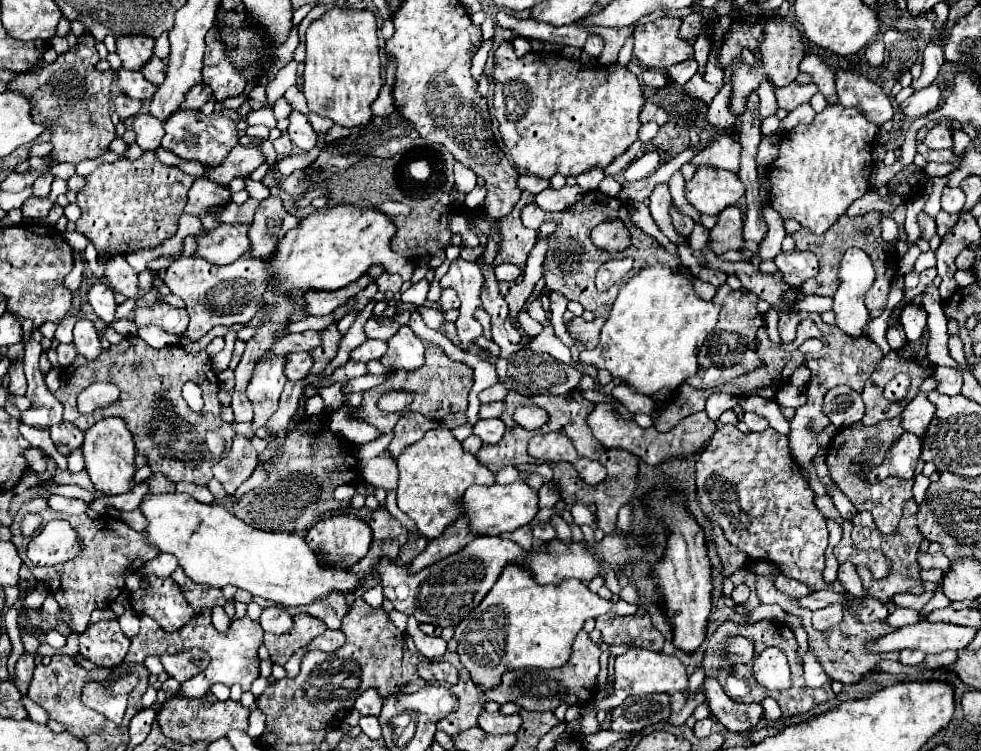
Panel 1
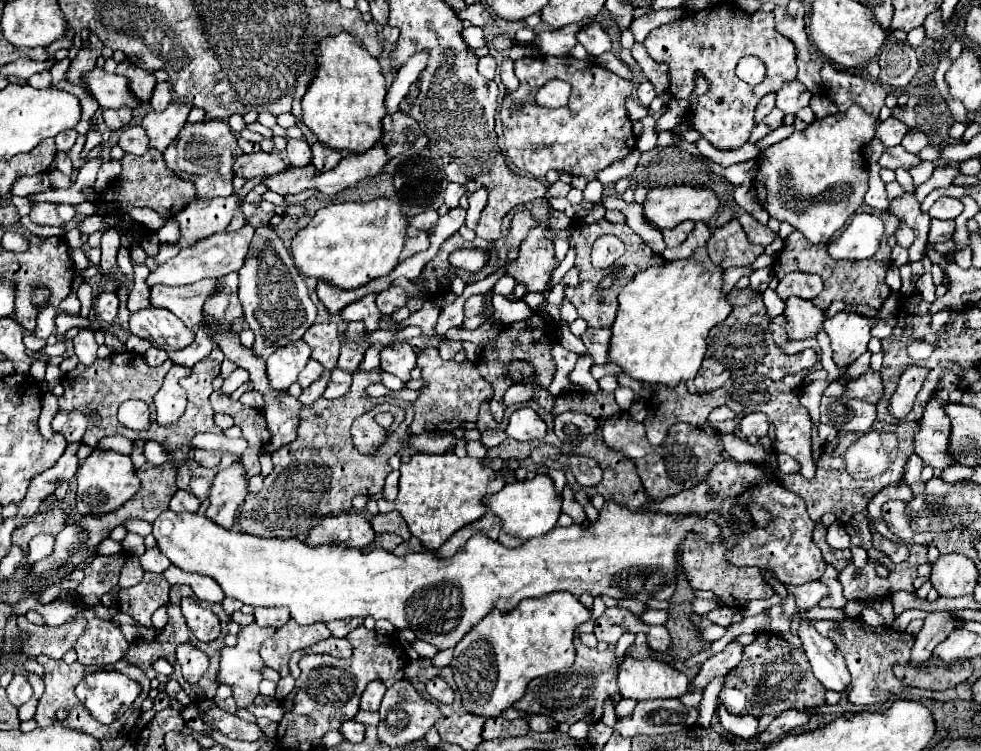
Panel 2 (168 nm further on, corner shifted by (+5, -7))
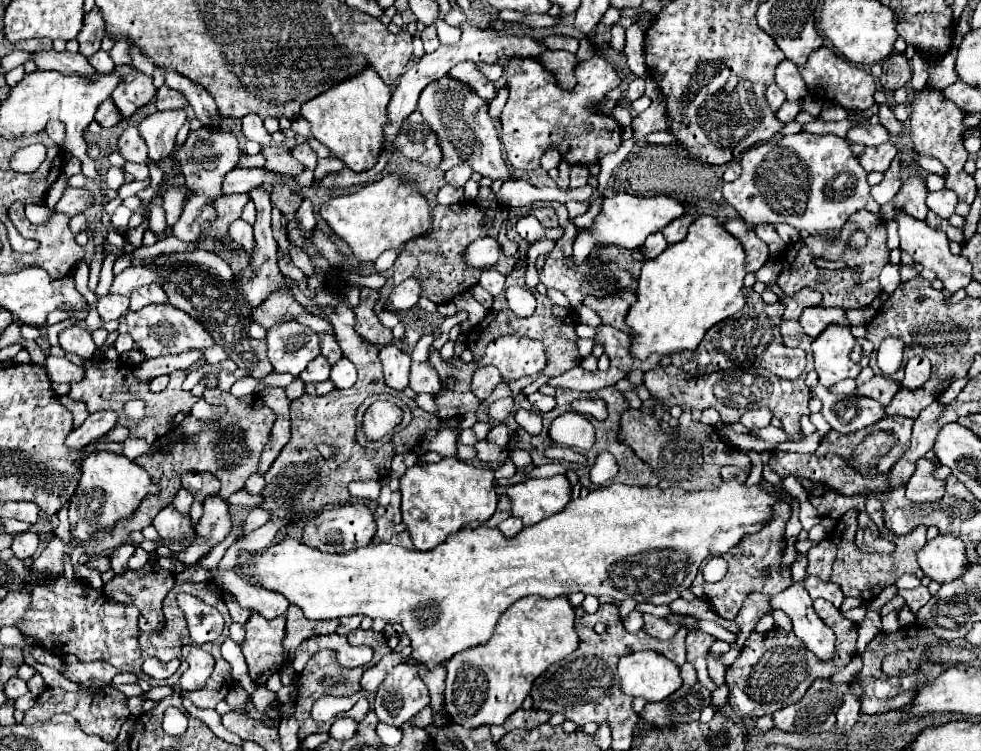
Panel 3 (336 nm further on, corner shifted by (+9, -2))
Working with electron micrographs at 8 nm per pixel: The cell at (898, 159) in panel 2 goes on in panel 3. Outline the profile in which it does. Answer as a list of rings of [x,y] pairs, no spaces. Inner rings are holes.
[[[885,143],[879,147],[867,147],[865,153],[859,157],[859,163],[867,171],[887,171],[895,153],[897,153],[897,147],[893,143]]]

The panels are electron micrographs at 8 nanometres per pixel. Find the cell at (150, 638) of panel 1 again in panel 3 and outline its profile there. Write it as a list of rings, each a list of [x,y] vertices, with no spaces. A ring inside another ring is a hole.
[[[253,613],[245,623],[245,641],[239,643],[239,647],[247,661],[253,683],[263,685],[271,673],[281,669],[283,635],[285,635],[283,615],[269,621],[259,613]]]

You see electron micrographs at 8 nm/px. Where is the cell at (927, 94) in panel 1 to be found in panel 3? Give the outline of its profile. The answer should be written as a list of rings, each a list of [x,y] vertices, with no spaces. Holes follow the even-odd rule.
[[[869,125],[869,127],[851,127],[847,133],[849,141],[857,141],[863,145],[883,145],[889,141],[889,133],[887,129],[883,129],[883,125]]]

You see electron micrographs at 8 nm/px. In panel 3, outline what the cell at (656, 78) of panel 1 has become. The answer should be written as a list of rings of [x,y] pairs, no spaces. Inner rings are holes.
[[[635,77],[635,79],[629,83],[629,87],[627,87],[627,97],[629,97],[631,101],[635,101],[635,99],[639,99],[643,93],[645,93],[645,79]]]

